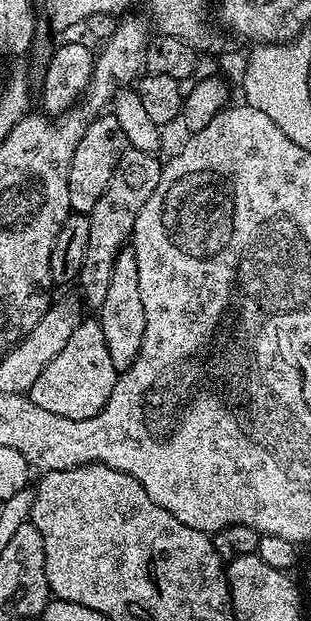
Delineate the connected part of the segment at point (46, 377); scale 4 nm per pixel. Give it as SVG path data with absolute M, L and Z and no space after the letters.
M78 320L77 326L71 331L71 339L63 346L63 351L43 367L43 375L35 379L27 396L33 400L35 407L43 407L43 411L52 411L54 415L63 415L67 419L91 419L107 403L111 391L115 387L119 371L115 363L111 363L111 355L107 352L107 341L103 339L103 327L100 320Z

